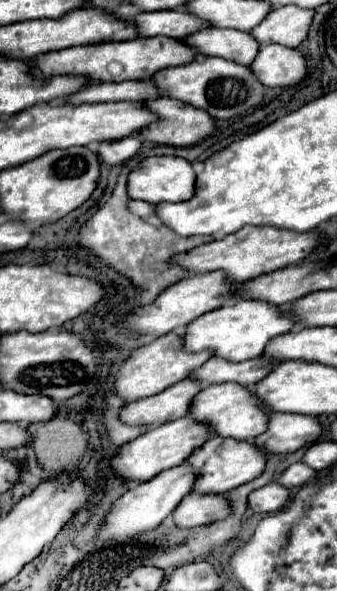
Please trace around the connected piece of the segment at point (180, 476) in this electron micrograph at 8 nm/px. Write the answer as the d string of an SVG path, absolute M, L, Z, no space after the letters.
M180 464L176 468L168 468L160 474L156 474L152 480L132 484L130 490L118 498L102 526L102 538L122 538L122 536L136 536L140 532L156 528L174 508L182 502L184 496L188 496L194 490L194 470L190 464Z

